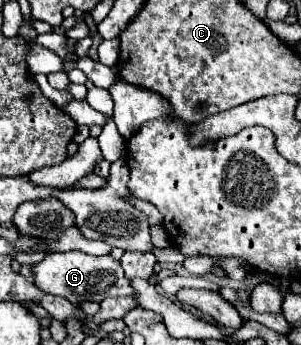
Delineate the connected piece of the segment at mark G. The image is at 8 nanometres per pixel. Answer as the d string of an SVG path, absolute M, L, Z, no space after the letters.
M79 251L47 253L47 257L41 263L35 263L31 267L31 273L37 289L55 297L63 297L75 305L81 305L83 301L101 303L107 297L119 297L119 295L133 297L133 287L129 285L129 279L125 277L119 261L115 261L111 255L91 257Z

